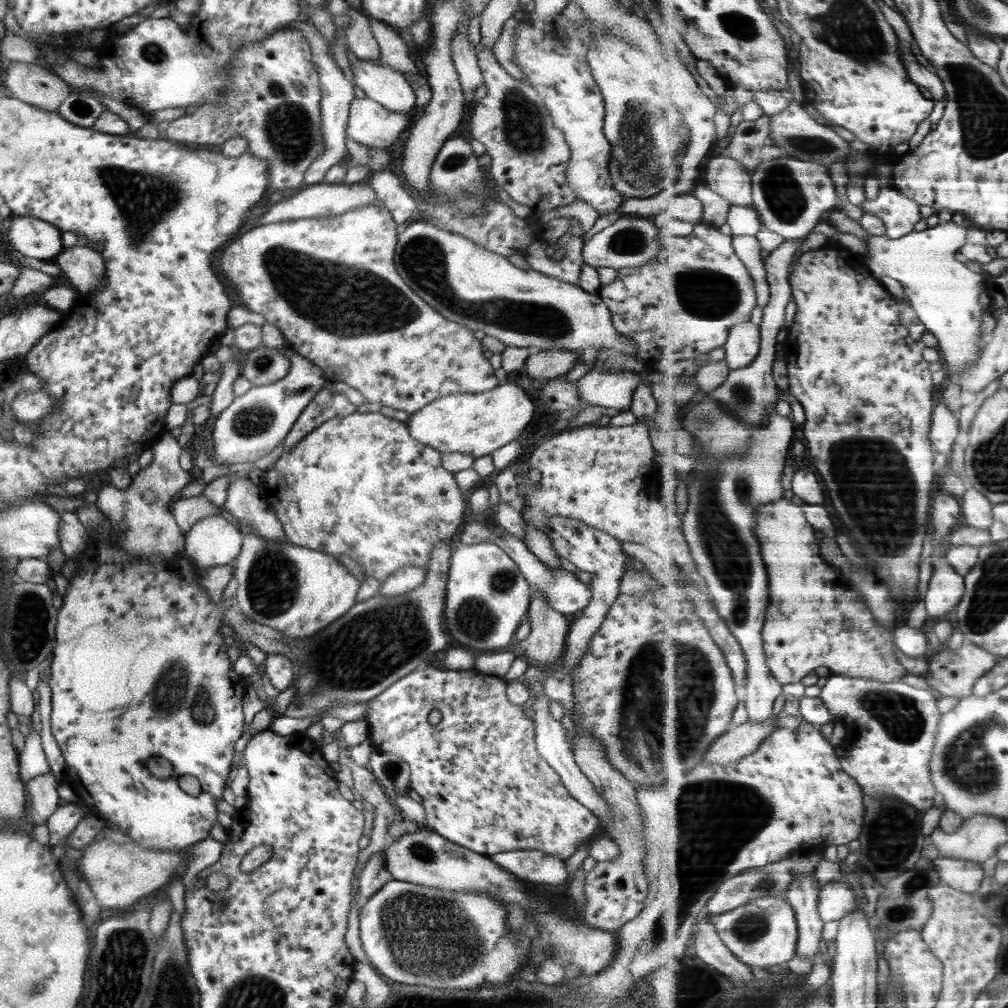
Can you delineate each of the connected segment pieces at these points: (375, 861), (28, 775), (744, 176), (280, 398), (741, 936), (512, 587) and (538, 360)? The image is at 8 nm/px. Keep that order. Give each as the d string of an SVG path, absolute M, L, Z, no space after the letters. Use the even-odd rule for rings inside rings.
M384 849L375 852L359 874L359 896L363 900L369 899L386 882L394 879L387 871L384 855Z
M30 726L31 733L25 736L24 750L19 753L19 776L26 784L30 779L40 774L52 774L46 761L40 735Z
M714 156L709 158L710 166L704 167L705 183L711 190L728 198L736 205L753 205L753 174L744 163L730 156ZM710 168L710 170L706 170Z
M287 347L281 353L290 361L290 370L282 381L254 385L246 394L235 396L232 404L225 408L214 422L212 440L214 441L214 464L233 464L254 462L272 452L286 439L292 425L314 398L324 388L323 370L313 361L304 358L294 349Z
M786 894L783 898L769 896L751 900L740 908L717 916L715 924L725 945L751 967L768 969L776 964L785 965L796 958L801 926L797 909L789 903Z
M458 541L455 545L446 583L445 630L452 636L452 640L474 650L507 649L513 643L514 634L522 619L527 616L531 586L518 570L518 565L495 542L462 544Z
M537 350L526 359L526 372L530 378L548 381L550 378L565 375L576 364L574 351Z

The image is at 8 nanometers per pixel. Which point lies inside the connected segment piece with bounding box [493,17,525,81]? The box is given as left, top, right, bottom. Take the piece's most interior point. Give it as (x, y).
(504, 51)

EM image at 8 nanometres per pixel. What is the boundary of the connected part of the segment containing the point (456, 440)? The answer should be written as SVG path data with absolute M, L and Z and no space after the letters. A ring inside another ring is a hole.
M505 383L488 392L446 395L413 412L406 421L410 435L422 444L442 452L463 452L480 458L516 441L534 416L534 402L516 386Z

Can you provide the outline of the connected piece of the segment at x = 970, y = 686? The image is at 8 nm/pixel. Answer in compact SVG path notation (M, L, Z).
M967 640L958 650L951 652L944 647L941 653L929 655L928 658L929 672L925 675L927 684L942 693L942 697L960 698L973 695L976 683L988 672L992 672L1001 660L998 655Z

